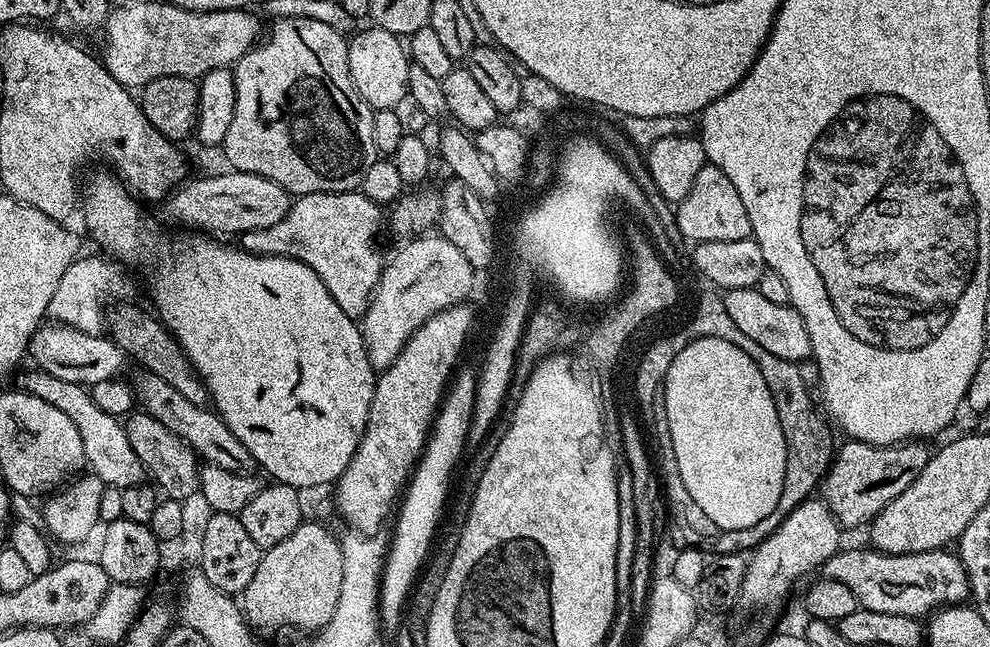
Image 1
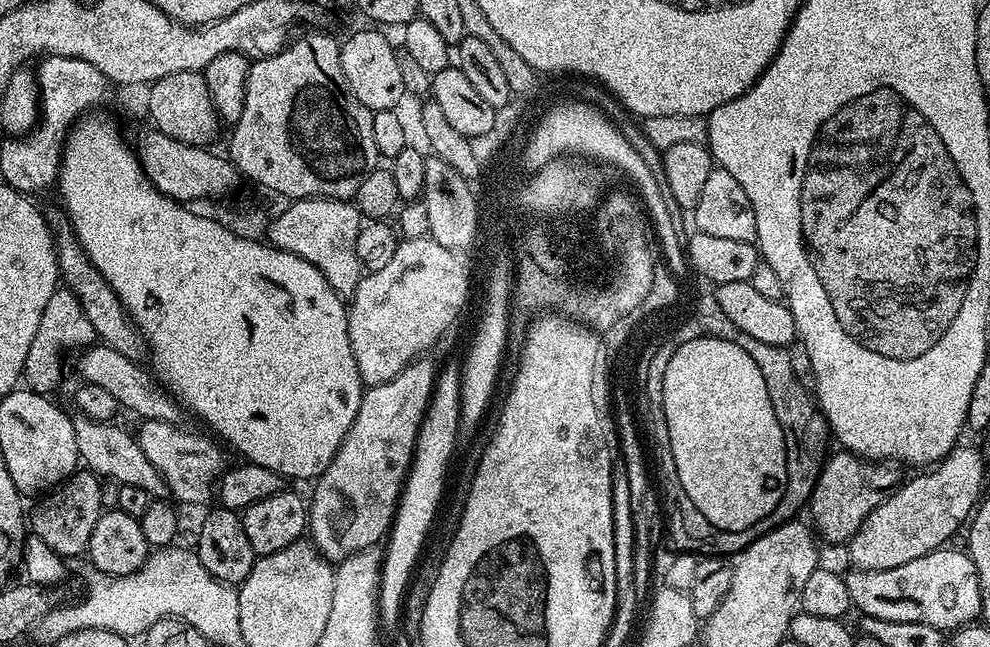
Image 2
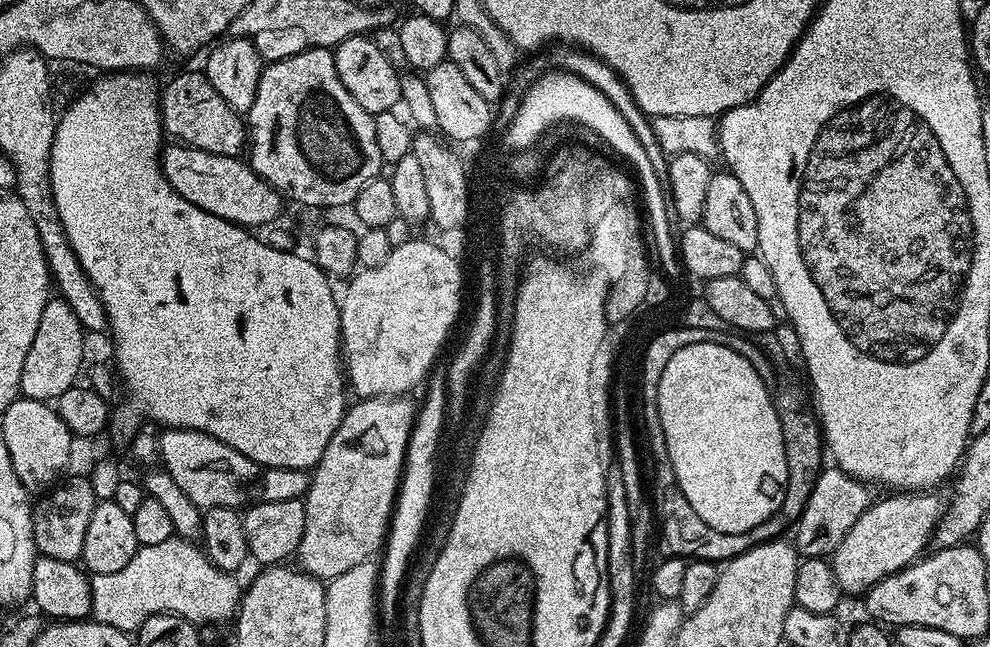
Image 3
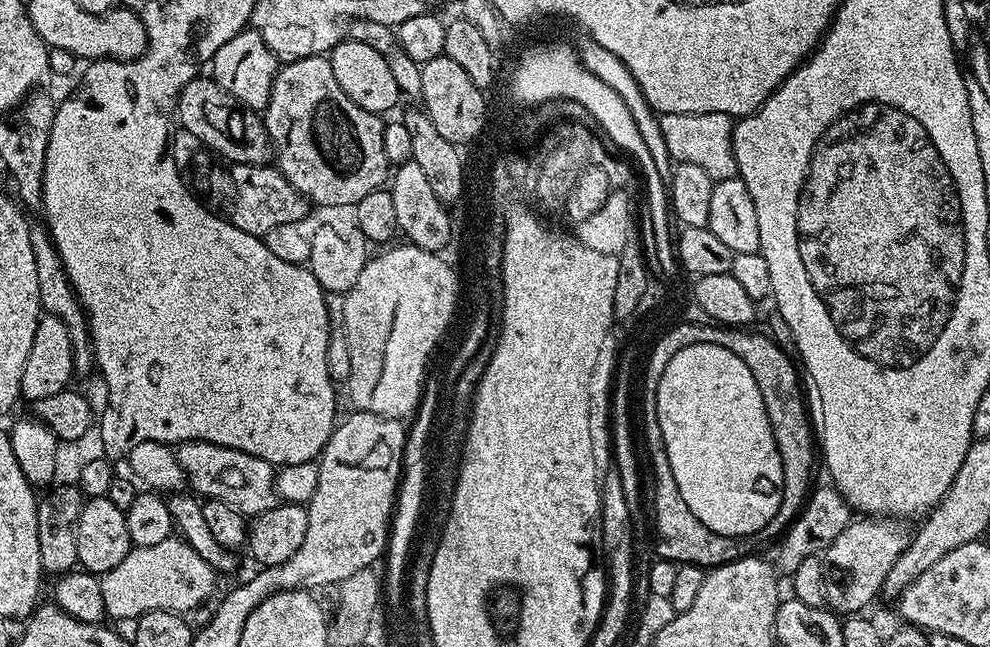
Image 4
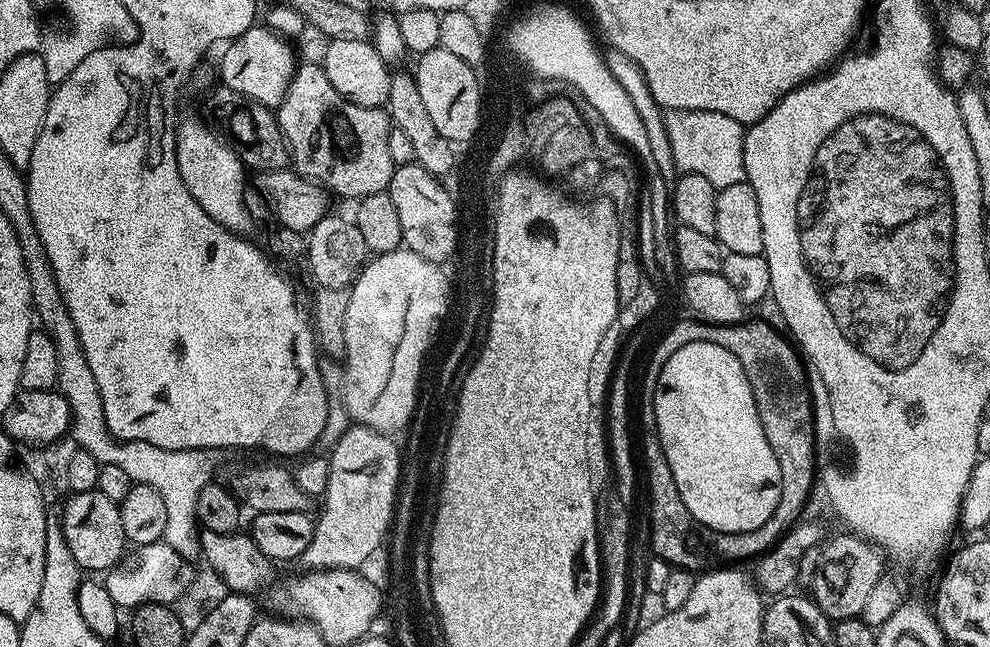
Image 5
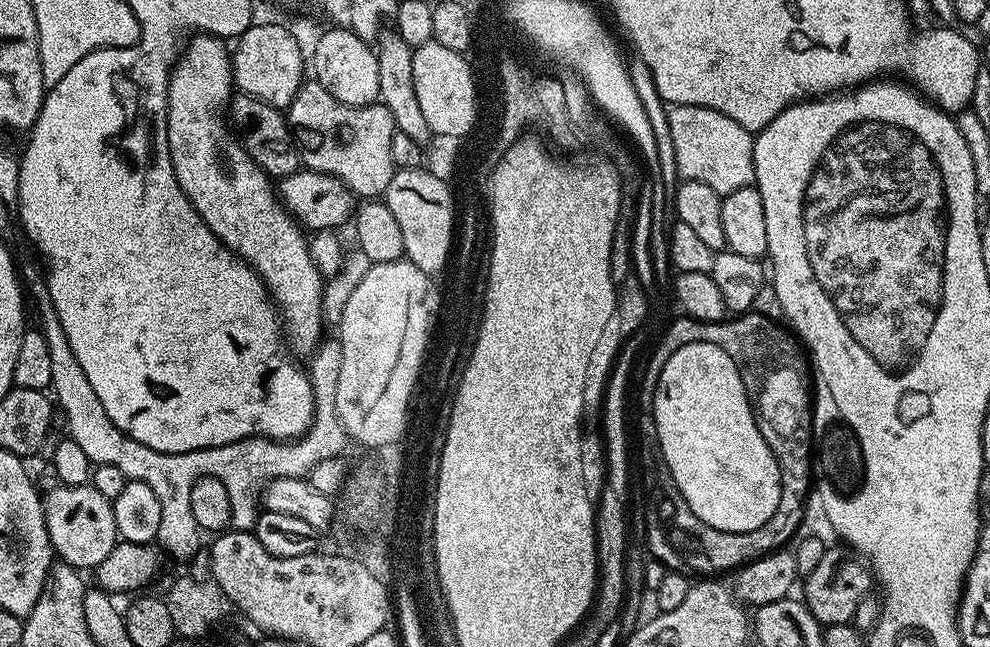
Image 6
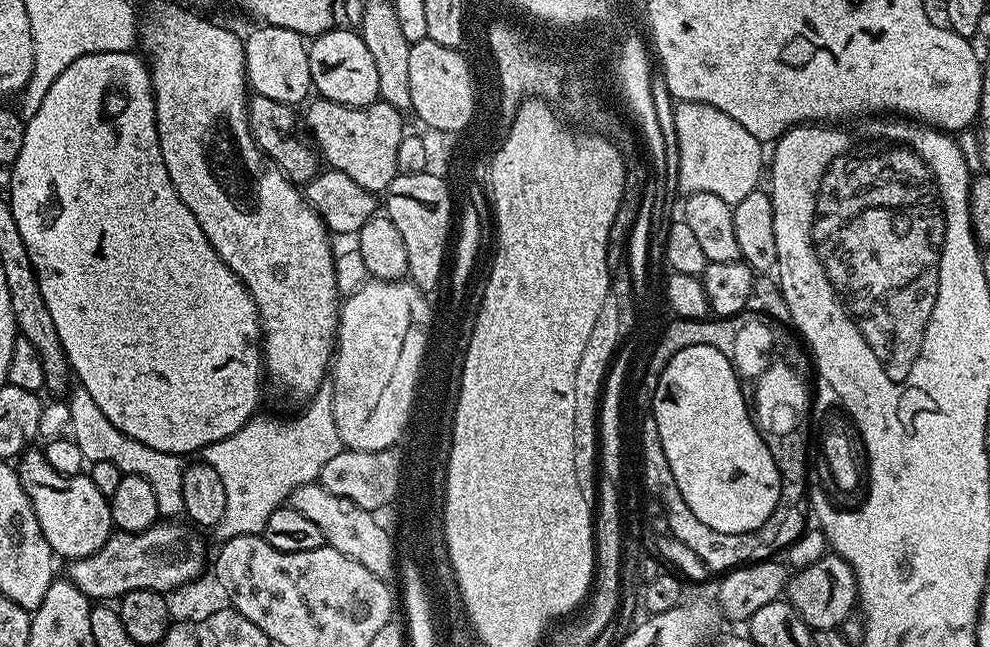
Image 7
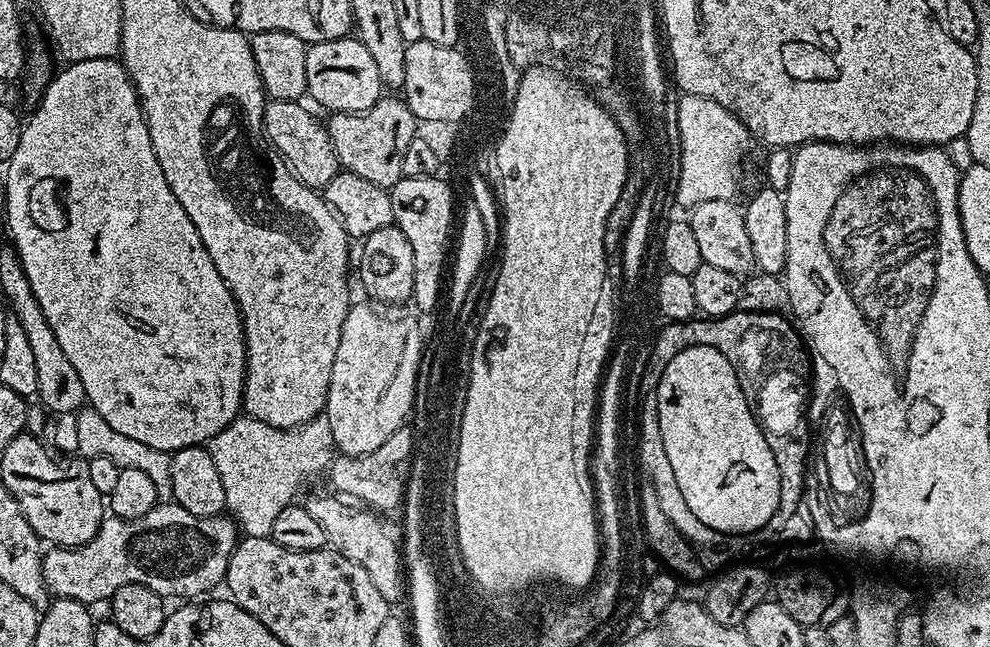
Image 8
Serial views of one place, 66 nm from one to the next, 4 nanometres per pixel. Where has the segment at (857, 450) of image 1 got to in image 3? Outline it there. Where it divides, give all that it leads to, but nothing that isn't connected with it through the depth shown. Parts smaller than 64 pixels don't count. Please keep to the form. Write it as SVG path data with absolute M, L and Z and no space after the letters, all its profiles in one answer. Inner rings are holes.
M828 466L821 471L814 482L814 490L806 502L804 512L794 525L794 543L799 555L804 558L828 558L836 547L850 534L850 526L862 518L862 514L873 504L869 485L863 480L855 480L850 474L835 466Z

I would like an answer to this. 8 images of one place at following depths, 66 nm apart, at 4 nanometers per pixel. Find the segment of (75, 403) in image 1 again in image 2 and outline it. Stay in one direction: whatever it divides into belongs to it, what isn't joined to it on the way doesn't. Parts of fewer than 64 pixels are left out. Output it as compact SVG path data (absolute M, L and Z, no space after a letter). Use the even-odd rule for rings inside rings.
M79 412L73 413L71 419L76 434L79 459L89 471L95 472L103 479L116 480L115 483L119 485L141 487L153 499L167 499L169 497L170 493L165 479L151 465L146 454L142 453L140 443L133 433L132 435L128 434L124 429L118 427L117 423L99 423L97 420L86 418Z

